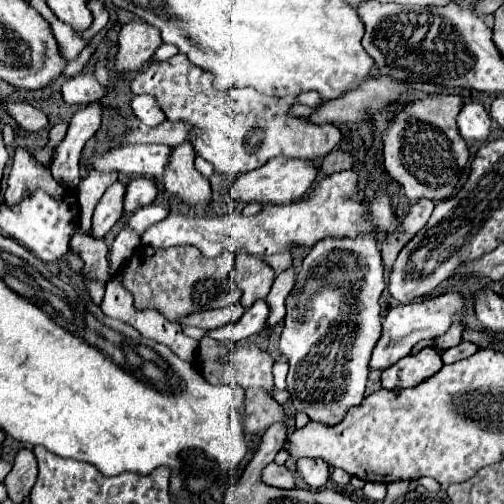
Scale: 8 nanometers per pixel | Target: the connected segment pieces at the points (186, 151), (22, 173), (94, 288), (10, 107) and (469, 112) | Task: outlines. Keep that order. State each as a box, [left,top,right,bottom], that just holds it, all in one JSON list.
[[163,141,211,207],[5,147,63,205],[83,279,105,305],[1,103,47,131],[457,103,491,141]]

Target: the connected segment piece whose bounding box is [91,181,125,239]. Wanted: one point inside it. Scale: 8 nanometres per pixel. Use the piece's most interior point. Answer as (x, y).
(110, 207)

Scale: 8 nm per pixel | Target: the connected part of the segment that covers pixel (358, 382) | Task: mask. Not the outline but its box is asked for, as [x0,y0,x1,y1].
[281,233,385,425]

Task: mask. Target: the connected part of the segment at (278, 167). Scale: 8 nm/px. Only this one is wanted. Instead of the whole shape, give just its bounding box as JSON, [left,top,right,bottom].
[233,157,317,205]

